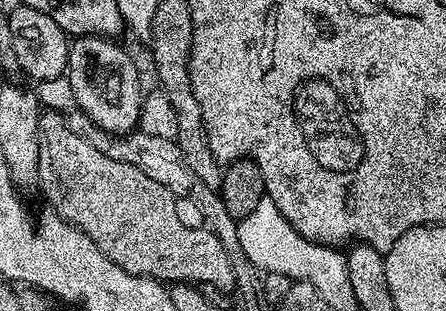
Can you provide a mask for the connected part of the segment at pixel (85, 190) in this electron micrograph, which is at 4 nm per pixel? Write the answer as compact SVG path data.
M47 110L38 120L40 133L40 165L38 166L38 187L46 194L51 203L53 214L78 227L90 240L120 269L133 275L143 275L159 280L167 285L189 283L205 285L207 288L219 287L228 292L235 286L234 262L232 255L225 251L224 245L203 226L188 229L176 218L176 198L173 193L152 181L135 165L124 161L112 160L100 153L99 149L88 141L76 137L68 129L65 114L57 110Z

